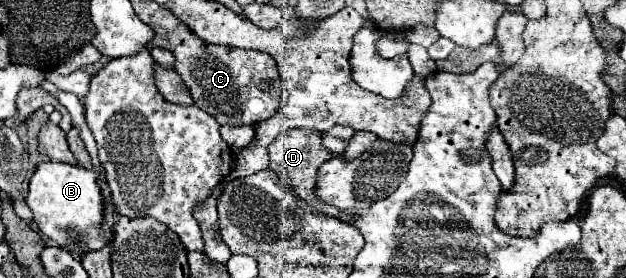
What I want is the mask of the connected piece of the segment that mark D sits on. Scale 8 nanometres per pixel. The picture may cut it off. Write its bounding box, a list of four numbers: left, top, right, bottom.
[268,129,338,217]

